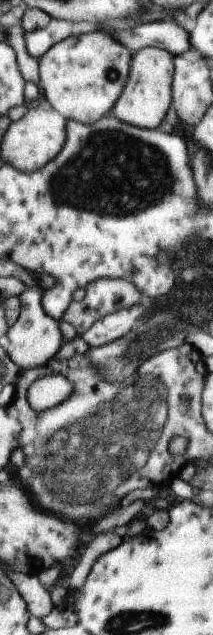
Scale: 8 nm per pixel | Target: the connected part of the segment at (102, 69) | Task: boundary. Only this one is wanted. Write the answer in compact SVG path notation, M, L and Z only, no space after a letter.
M106 31L72 36L40 59L39 86L46 100L69 120L96 124L113 113L121 101L132 71L134 53Z

